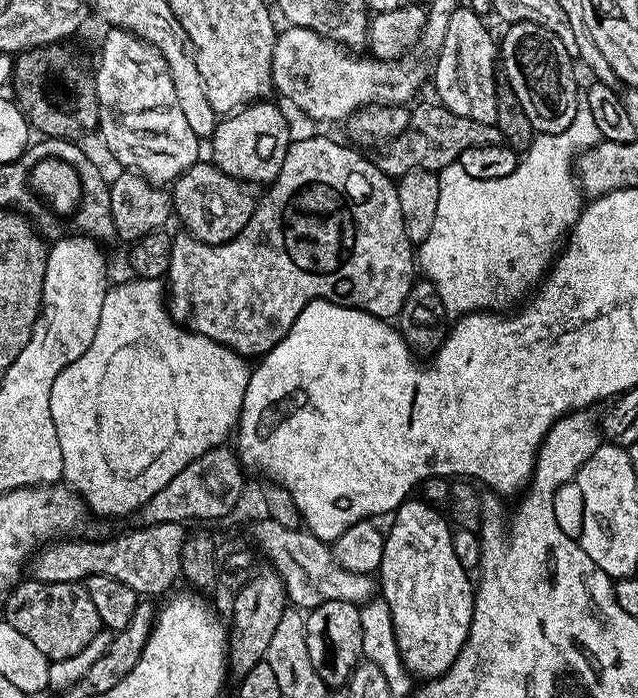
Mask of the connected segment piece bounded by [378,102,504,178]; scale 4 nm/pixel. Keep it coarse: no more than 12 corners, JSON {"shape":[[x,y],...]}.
{"shape":[[439,102],[411,120],[379,150],[387,176],[443,173],[470,146],[504,139]]}

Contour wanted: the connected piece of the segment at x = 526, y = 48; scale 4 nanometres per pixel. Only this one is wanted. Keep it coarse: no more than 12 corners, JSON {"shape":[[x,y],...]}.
{"shape":[[534,22],[503,29],[498,60],[537,133],[574,122],[574,58]]}

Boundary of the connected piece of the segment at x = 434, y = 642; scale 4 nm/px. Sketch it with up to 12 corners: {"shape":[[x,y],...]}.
{"shape":[[405,500],[378,588],[401,661],[435,678],[476,605],[439,507]]}

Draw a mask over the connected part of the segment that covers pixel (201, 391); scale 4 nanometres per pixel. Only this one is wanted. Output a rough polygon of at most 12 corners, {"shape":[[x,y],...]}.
{"shape":[[109,287],[50,390],[63,483],[128,516],[233,435],[250,364]]}

